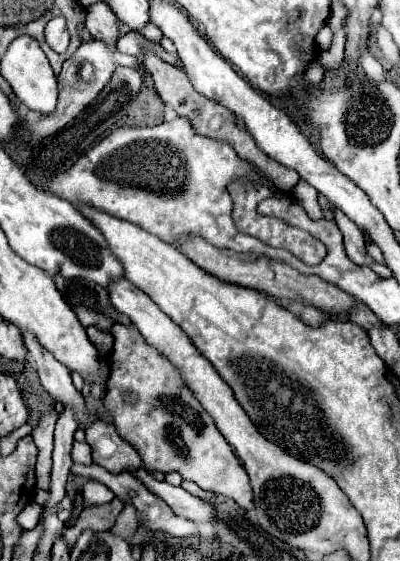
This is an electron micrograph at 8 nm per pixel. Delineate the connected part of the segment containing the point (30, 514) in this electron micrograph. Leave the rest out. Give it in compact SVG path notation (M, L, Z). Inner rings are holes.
M31 502L31 504L27 504L25 508L23 508L23 512L19 514L19 522L21 522L21 528L23 530L29 530L29 528L35 528L37 526L37 522L39 522L39 514L41 514L41 506L39 504L35 504L35 502Z

